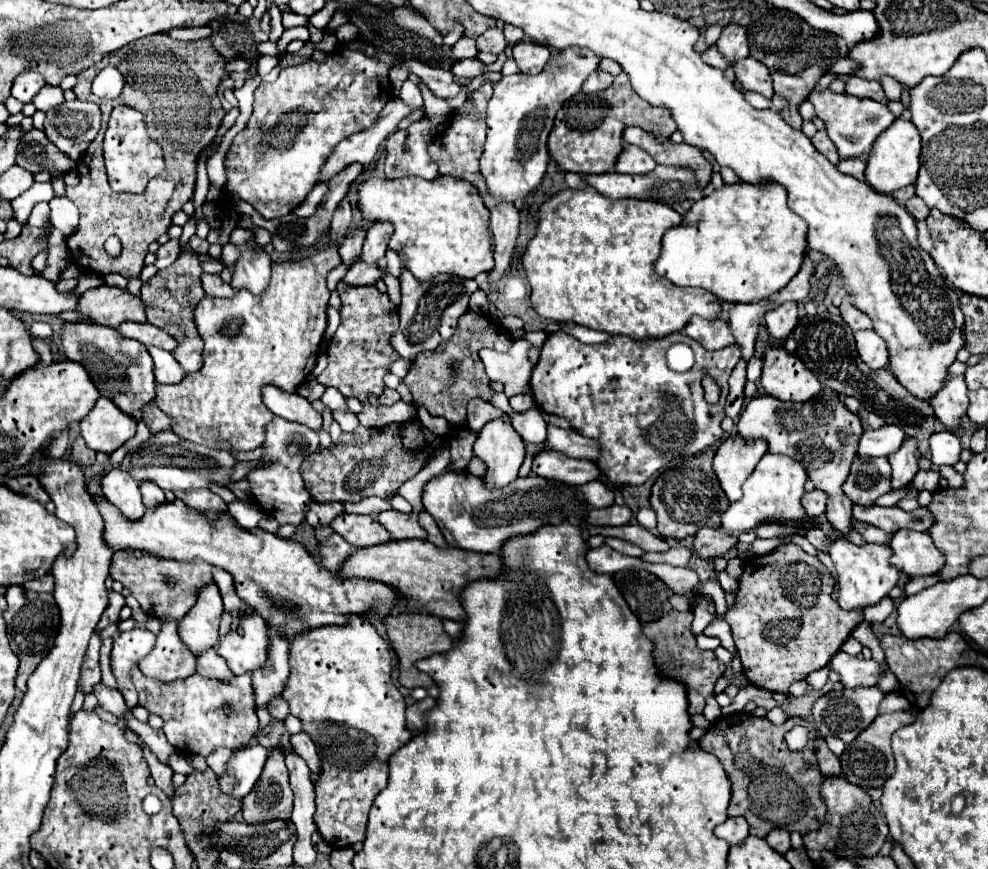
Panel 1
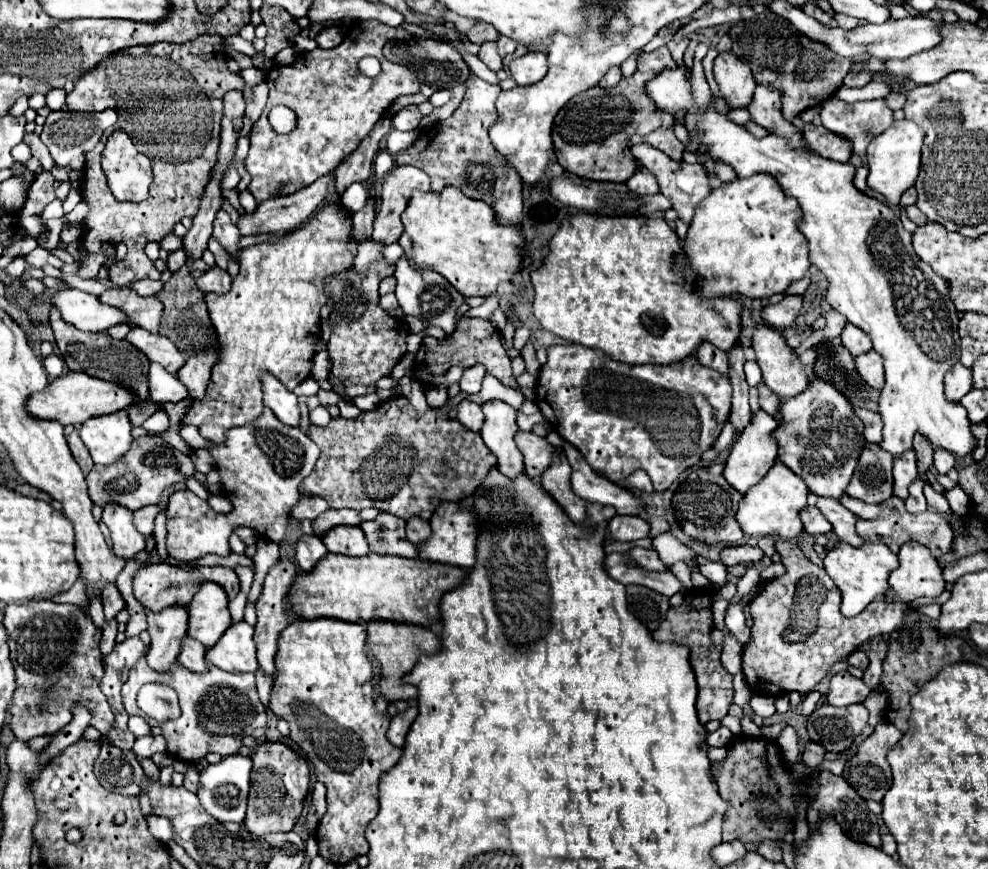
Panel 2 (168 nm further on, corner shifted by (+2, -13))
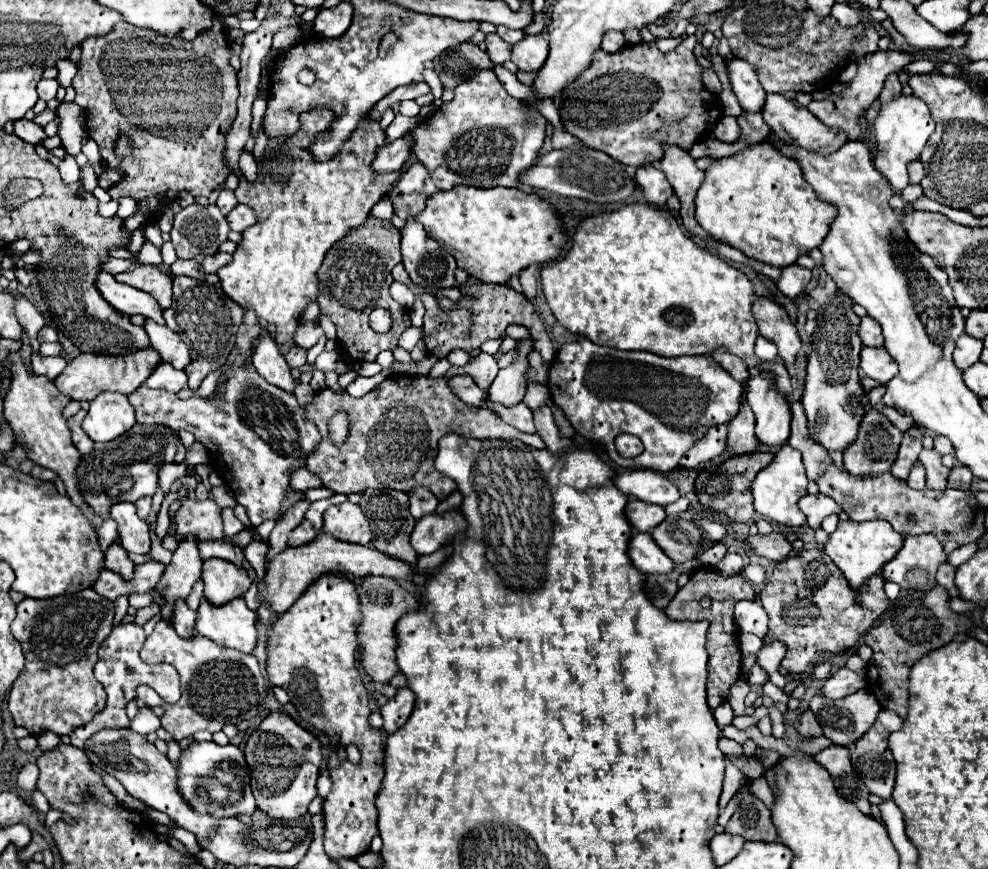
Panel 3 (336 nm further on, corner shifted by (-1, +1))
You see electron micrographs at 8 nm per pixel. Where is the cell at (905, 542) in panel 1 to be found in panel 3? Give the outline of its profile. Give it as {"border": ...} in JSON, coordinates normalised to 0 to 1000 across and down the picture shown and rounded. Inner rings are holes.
{"border":[[[943,614],[917,617],[913,633],[893,654],[893,663],[915,679],[939,681],[947,672],[947,656],[960,640]]]}

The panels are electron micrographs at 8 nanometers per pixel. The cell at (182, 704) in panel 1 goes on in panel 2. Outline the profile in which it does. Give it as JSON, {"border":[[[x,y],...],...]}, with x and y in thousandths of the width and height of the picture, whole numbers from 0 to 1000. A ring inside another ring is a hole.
{"border":[[[145,753],[141,762],[133,769],[131,783],[124,787],[122,799],[124,799],[124,810],[129,822],[145,824],[137,806],[139,806],[141,792],[147,785],[167,785],[181,801],[183,824],[179,829],[163,831],[159,835],[165,840],[165,847],[169,852],[169,865],[175,872],[181,872],[185,877],[199,877],[212,865],[222,865],[224,870],[240,868],[246,854],[242,845],[236,845],[236,840],[246,840],[248,845],[254,845],[258,838],[270,833],[270,817],[268,812],[264,812],[264,806],[258,792],[258,776],[254,773],[244,773],[244,776],[228,773],[220,766],[212,766],[207,773],[193,773],[181,762],[177,762],[171,773],[161,776],[147,762],[147,753]]]}

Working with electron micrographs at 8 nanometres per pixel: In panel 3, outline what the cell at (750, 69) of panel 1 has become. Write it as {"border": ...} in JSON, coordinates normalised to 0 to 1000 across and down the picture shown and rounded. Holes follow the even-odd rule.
{"border":[[[775,108],[771,133],[773,133],[773,140],[781,147],[781,152],[785,152],[785,157],[789,157],[791,161],[798,161],[798,166],[812,168],[812,170],[816,170],[820,175],[838,177],[838,175],[844,175],[846,170],[850,170],[858,161],[854,157],[854,152],[830,143],[830,138],[826,138],[826,133],[822,133],[818,129],[818,124],[806,122],[804,115],[798,115],[791,108]]]}

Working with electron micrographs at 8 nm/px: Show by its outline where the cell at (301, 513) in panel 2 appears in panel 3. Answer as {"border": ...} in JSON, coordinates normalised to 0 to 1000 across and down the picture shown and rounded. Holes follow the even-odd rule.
{"border":[[[302,539],[302,541],[296,545],[294,559],[296,559],[298,564],[302,564],[302,566],[310,566],[310,564],[314,564],[314,562],[326,562],[326,552],[324,552],[320,545],[312,543],[310,539]]]}

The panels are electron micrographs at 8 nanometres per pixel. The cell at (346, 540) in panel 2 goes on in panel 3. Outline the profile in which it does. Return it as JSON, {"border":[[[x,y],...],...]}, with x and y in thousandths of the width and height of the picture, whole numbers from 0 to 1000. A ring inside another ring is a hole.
{"border":[[[348,578],[344,582],[332,585],[332,589],[328,589],[326,610],[346,624],[356,624],[366,628],[372,628],[377,624],[374,603],[366,591],[366,587],[356,578]]]}

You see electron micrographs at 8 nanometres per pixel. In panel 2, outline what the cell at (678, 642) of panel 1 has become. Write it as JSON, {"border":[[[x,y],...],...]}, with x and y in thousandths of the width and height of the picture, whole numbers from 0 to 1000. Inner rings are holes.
{"border":[[[697,679],[693,684],[693,690],[689,697],[679,700],[669,716],[665,725],[661,725],[661,734],[667,739],[685,739],[685,741],[697,741],[699,743],[699,766],[705,778],[707,787],[707,801],[705,801],[705,822],[710,833],[716,833],[718,829],[730,829],[736,824],[738,812],[742,810],[742,778],[730,766],[730,743],[724,743],[720,739],[722,727],[722,693],[726,688],[732,688],[728,681],[722,679]]]}

